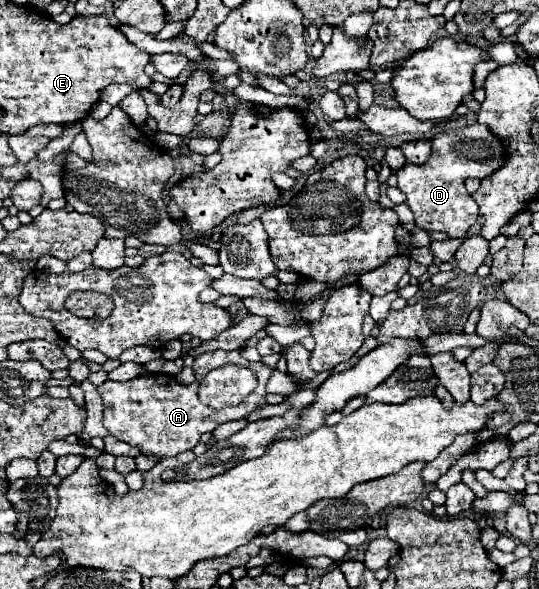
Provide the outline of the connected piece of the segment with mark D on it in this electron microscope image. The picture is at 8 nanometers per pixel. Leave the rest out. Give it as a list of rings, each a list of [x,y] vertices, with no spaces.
[[[472,124],[458,130],[446,130],[432,138],[430,158],[416,166],[406,164],[396,172],[398,188],[406,194],[406,204],[414,212],[416,226],[422,230],[440,230],[450,238],[462,238],[468,228],[476,222],[476,200],[468,194],[464,182],[468,178],[486,178],[502,168],[506,158],[506,148],[502,140],[486,126]]]

